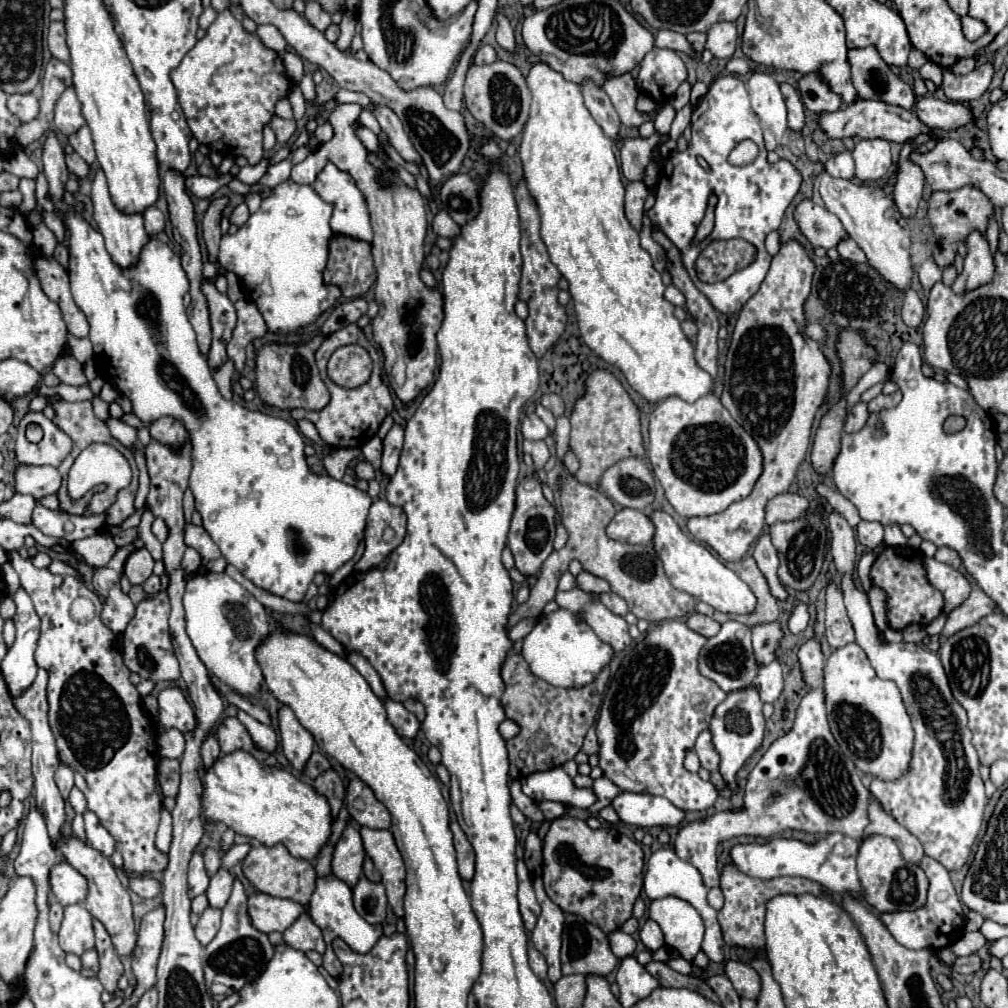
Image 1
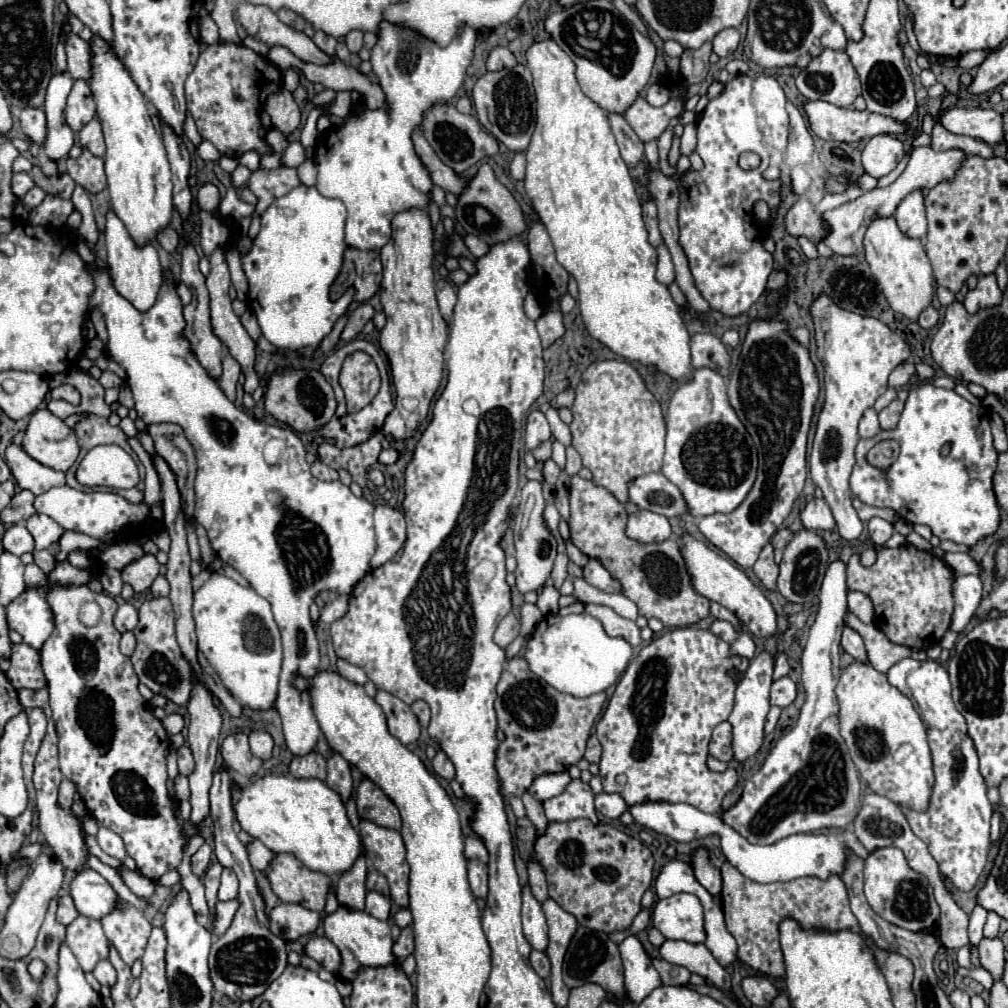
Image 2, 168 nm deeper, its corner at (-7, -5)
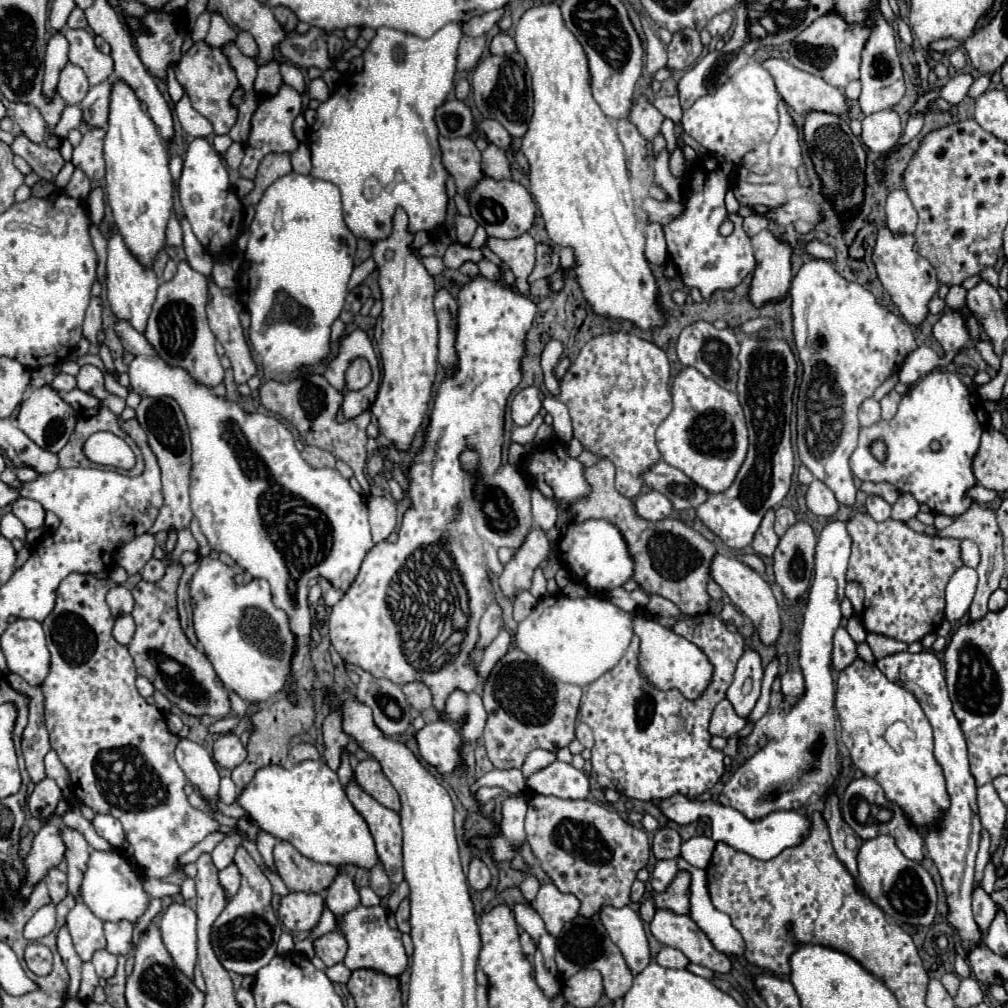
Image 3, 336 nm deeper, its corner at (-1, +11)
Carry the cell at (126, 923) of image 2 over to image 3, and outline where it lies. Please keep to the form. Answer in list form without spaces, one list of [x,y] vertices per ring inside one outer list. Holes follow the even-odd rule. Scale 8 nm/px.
[[[129,920],[105,922],[107,950],[111,954],[123,954],[123,956],[127,956],[131,952],[131,932],[133,932],[133,924]]]

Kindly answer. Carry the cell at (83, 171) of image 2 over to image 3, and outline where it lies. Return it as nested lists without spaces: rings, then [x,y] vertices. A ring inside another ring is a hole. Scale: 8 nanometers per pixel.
[[[93,128],[83,134],[83,140],[77,148],[73,148],[73,166],[83,170],[89,180],[101,180],[105,176],[103,162],[103,138],[105,130]]]

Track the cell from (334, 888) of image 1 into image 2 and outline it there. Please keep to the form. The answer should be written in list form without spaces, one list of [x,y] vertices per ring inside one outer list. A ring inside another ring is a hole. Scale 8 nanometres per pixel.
[[[339,906],[337,912],[323,918],[323,926],[325,926],[325,936],[341,952],[343,964],[339,968],[339,978],[343,978],[347,982],[353,982],[357,978],[359,968],[363,968],[363,966],[381,968],[381,966],[389,966],[389,964],[397,962],[397,958],[393,954],[393,940],[391,940],[389,924],[369,916],[367,912],[355,912],[355,910]]]

